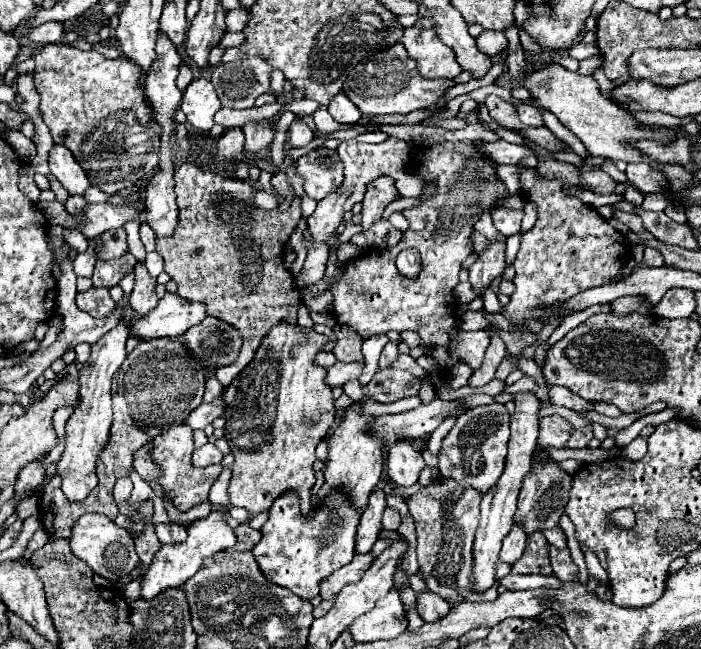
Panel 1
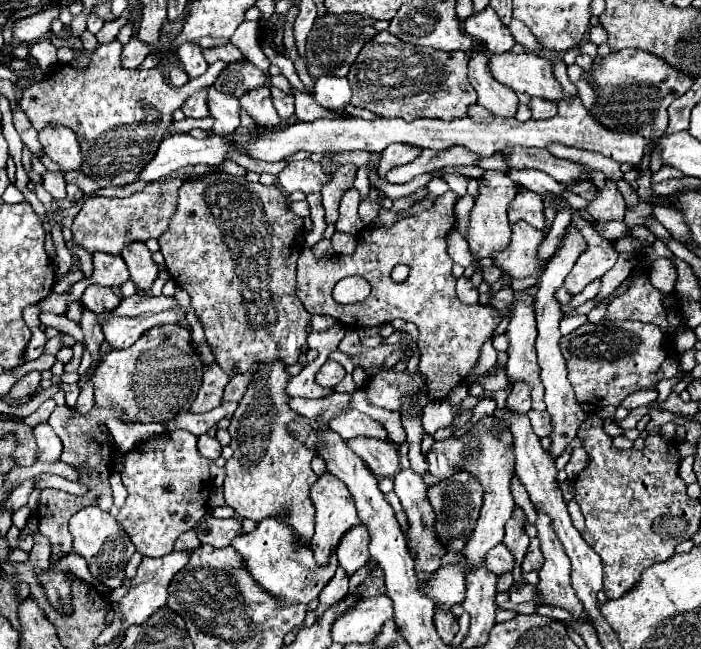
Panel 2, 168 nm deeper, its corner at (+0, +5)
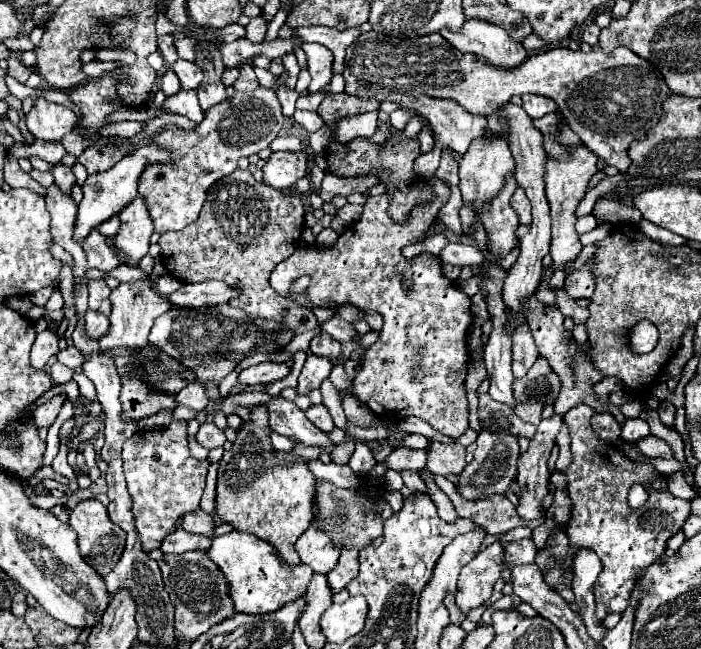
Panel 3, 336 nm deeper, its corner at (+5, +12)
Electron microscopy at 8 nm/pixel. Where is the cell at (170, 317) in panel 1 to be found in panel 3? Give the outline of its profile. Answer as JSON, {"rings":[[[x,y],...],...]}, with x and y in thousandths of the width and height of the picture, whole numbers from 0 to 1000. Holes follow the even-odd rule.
{"rings":[[[124,478],[124,481],[121,481],[121,505],[124,505],[124,515],[127,515],[127,518],[144,521],[144,518],[155,508],[155,490],[153,490],[150,484]]]}

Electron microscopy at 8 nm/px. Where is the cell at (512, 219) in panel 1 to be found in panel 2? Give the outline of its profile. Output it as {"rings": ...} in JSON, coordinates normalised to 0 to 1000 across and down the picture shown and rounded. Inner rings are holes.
{"rings":[[[748,291],[745,297],[739,297],[730,313],[725,316],[725,337],[728,347],[733,347],[736,341],[748,337],[753,341],[759,350],[765,353],[776,353],[779,350],[779,334],[776,334],[776,313],[773,304],[767,297],[759,297],[753,291]]]}

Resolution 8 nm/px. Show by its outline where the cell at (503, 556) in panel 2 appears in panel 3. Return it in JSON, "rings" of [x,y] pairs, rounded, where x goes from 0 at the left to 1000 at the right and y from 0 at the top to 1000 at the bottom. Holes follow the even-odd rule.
{"rings":[[[710,832],[660,872],[655,909],[649,915],[652,937],[666,949],[669,940],[692,931],[703,915],[703,900],[715,891],[718,844]]]}

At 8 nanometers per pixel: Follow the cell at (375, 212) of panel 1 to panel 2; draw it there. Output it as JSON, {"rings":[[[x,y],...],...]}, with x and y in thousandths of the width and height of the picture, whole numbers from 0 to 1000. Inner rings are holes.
{"rings":[[[565,220],[565,223],[553,223],[542,239],[545,239],[545,245],[542,245],[542,254],[539,254],[539,273],[548,279],[548,270],[559,257],[571,257],[571,254],[591,248],[599,239],[599,230]]]}

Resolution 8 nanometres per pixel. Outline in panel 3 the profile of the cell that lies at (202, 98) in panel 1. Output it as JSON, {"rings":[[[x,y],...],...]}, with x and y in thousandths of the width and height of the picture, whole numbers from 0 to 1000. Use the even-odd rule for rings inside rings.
{"rings":[[[258,139],[250,148],[241,148],[233,160],[233,169],[244,173],[244,176],[267,179],[278,191],[284,191],[290,185],[290,169],[284,166],[284,154],[281,154],[278,139]]]}

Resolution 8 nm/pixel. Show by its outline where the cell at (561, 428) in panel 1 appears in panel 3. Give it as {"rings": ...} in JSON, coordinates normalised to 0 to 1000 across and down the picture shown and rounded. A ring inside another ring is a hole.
{"rings":[[[769,552],[752,579],[732,589],[735,610],[735,638],[746,650],[769,653],[775,622],[790,621],[797,607],[797,579],[792,579],[789,567],[783,567],[777,552]]]}

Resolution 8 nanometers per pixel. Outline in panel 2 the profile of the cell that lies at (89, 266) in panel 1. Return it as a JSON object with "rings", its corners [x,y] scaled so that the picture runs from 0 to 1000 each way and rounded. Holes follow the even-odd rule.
{"rings":[[[101,416],[91,424],[80,424],[76,448],[83,453],[90,453],[101,445],[108,435],[117,430],[120,430],[120,424],[113,416]]]}

